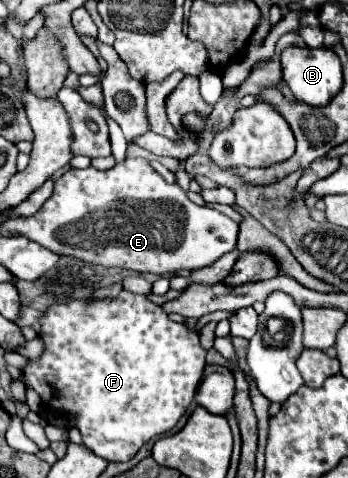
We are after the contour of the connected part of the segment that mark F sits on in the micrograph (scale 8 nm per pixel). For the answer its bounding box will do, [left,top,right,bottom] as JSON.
[24,290,206,462]

